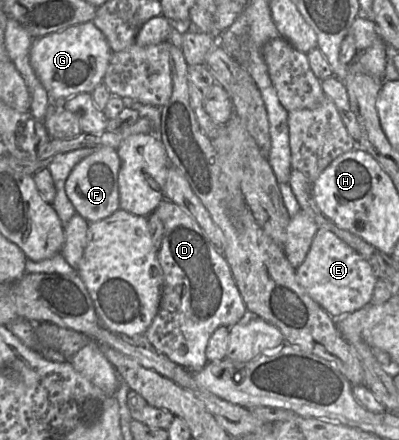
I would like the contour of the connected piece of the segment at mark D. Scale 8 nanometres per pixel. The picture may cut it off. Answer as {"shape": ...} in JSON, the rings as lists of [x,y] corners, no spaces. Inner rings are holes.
{"shape":[[[163,198],[156,209],[164,231],[157,256],[163,272],[158,311],[144,333],[147,340],[160,353],[190,372],[201,370],[207,363],[206,347],[212,333],[220,326],[231,327],[248,317],[247,308],[238,290],[230,267],[195,219],[174,202]]]}

